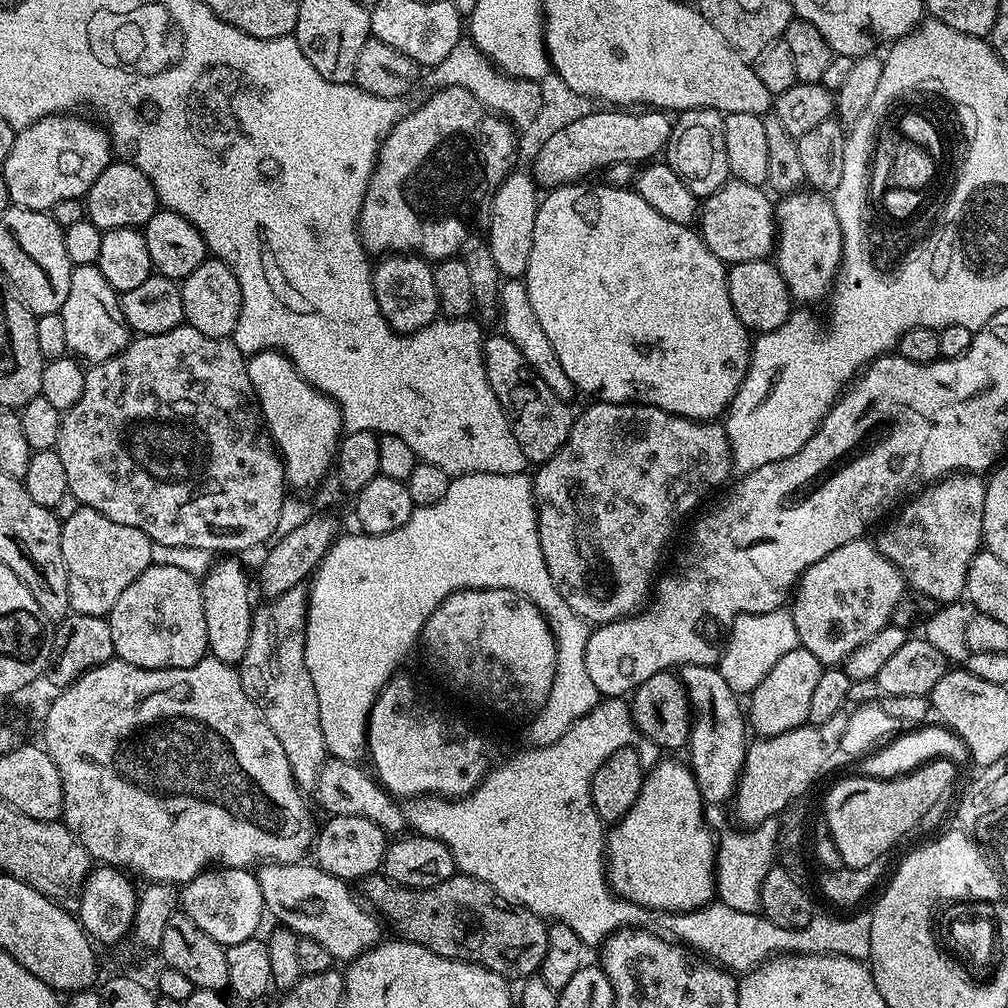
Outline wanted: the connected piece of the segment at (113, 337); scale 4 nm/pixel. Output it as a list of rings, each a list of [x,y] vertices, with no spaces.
[[[77,264],[70,274],[70,294],[59,310],[66,330],[66,346],[73,357],[89,365],[101,364],[130,343],[130,329],[120,309],[120,296],[102,278],[95,264]]]

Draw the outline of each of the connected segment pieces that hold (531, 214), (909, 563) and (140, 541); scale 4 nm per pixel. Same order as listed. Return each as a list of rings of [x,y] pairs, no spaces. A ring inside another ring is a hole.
[[[513,170],[498,186],[492,195],[492,205],[488,211],[486,239],[488,249],[498,266],[501,277],[520,278],[530,268],[530,250],[534,250],[534,218],[540,209],[540,200],[536,191],[538,185],[527,171]]]
[[[953,472],[909,499],[899,509],[900,517],[889,519],[883,525],[885,528],[881,530],[880,537],[875,537],[876,549],[902,573],[913,593],[932,602],[937,600],[935,603],[940,606],[952,604],[965,595],[970,562],[982,551],[984,543],[984,486],[985,481],[979,475]]]
[[[80,507],[70,518],[63,521],[60,526],[62,534],[62,558],[66,562],[68,575],[68,589],[70,590],[69,609],[78,614],[94,614],[107,617],[110,610],[114,610],[114,602],[142,574],[152,563],[152,540],[142,530],[134,530],[134,526],[122,526],[122,522],[114,522],[93,508]]]

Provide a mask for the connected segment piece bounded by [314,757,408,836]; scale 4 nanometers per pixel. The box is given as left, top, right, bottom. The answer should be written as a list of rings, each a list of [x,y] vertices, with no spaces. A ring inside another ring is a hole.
[[[332,757],[325,760],[314,789],[314,796],[317,796],[319,804],[327,815],[370,818],[385,835],[401,835],[408,826],[403,807],[397,805],[399,803],[380,787],[379,781],[366,768],[364,770],[358,767],[360,766],[353,761]]]

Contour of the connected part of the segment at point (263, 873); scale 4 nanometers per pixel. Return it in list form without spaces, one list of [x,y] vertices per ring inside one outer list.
[[[264,862],[259,865],[255,877],[262,890],[267,915],[273,916],[276,922],[297,936],[314,938],[314,942],[326,946],[333,961],[357,960],[363,952],[368,952],[381,943],[381,917],[371,907],[365,906],[357,893],[356,897],[348,889],[351,888],[349,881],[326,874],[326,870],[322,870],[315,862]]]

